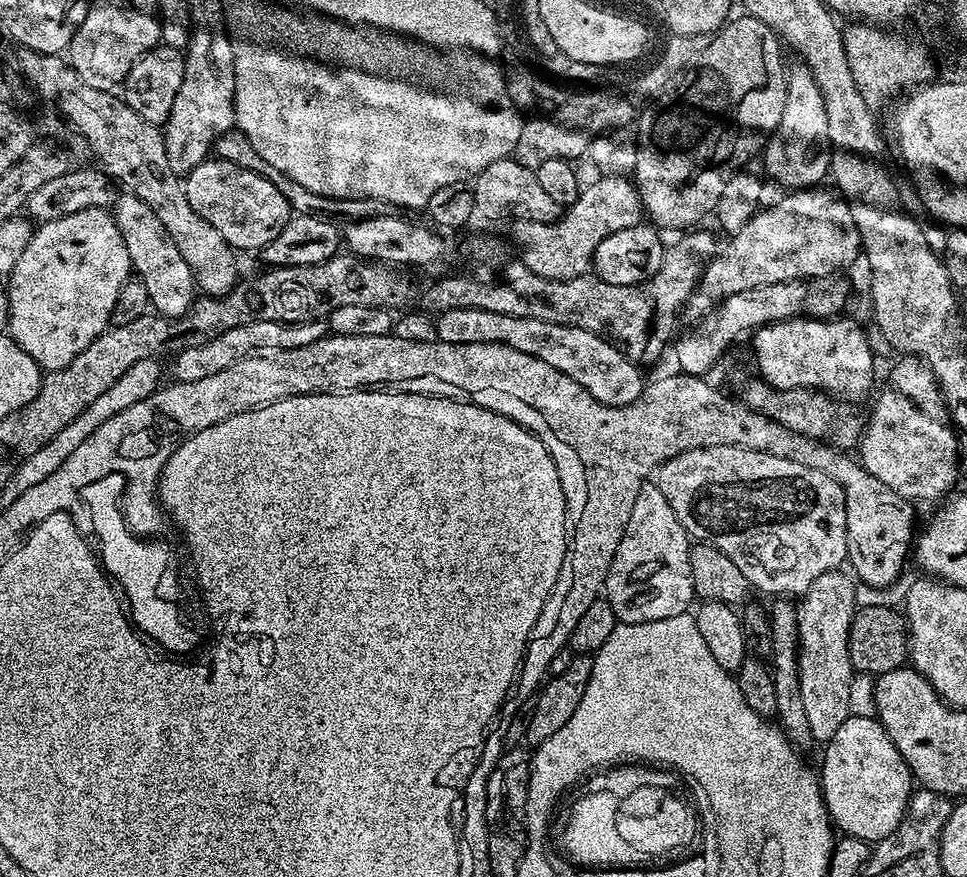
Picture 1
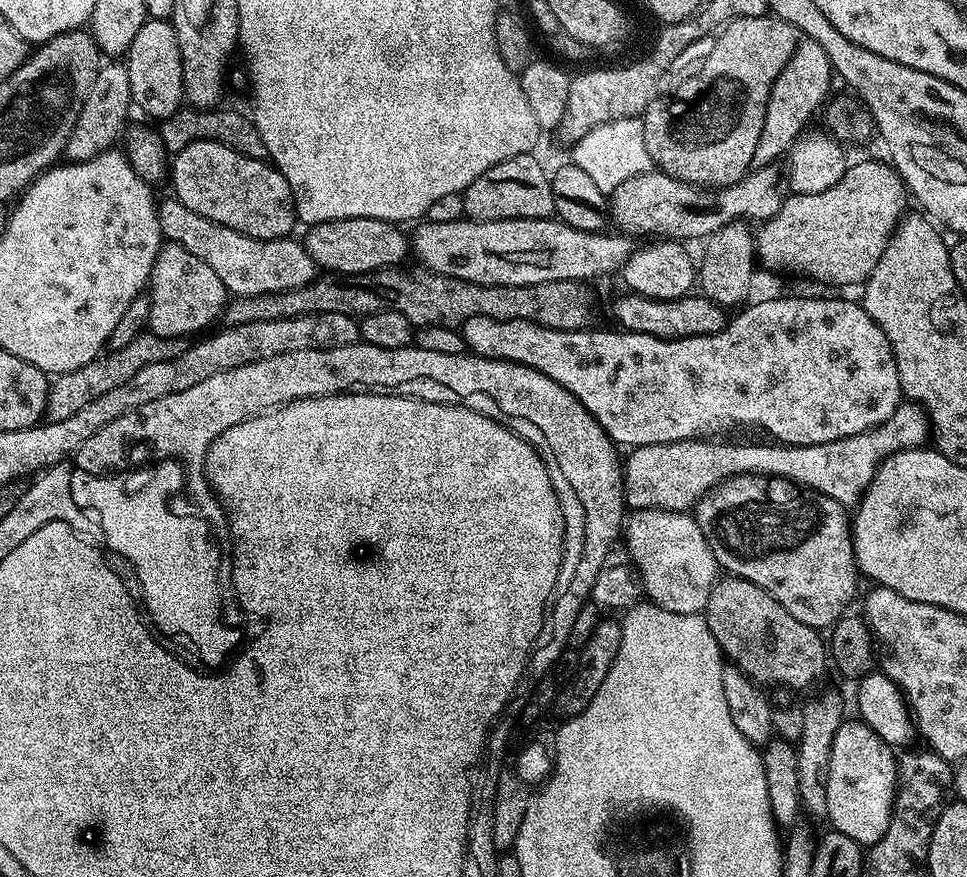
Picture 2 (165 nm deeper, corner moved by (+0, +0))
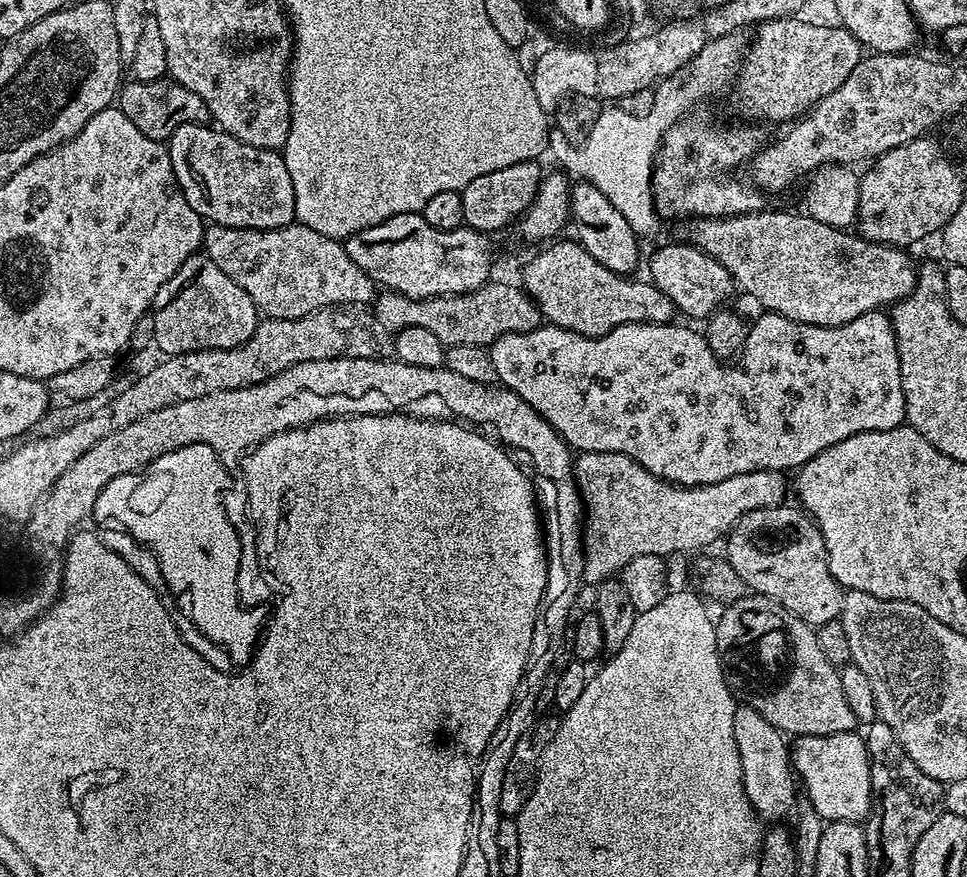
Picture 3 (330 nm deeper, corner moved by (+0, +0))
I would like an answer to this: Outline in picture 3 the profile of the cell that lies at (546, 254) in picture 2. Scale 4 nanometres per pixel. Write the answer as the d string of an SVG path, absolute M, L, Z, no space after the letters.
M765 210L762 212L743 212L740 216L693 216L679 221L675 228L677 234L680 235L677 237L681 241L693 244L698 250L710 254L710 258L722 262L722 266L726 266L726 270L732 275L733 285L739 291L741 288L746 295L753 296L761 304L759 306L761 309L777 312L794 322L813 324L823 328L842 326L854 322L854 318L858 318L867 312L878 312L887 309L889 306L897 304L898 301L905 300L910 294L910 290L914 290L917 265L912 264L911 258L908 257L909 253L905 249L892 248L889 244L879 244L873 240L865 240L859 234L853 234L851 231L835 228L834 226L826 226L826 222L818 222L813 216L809 216L803 211L800 212L771 212L771 210Z

